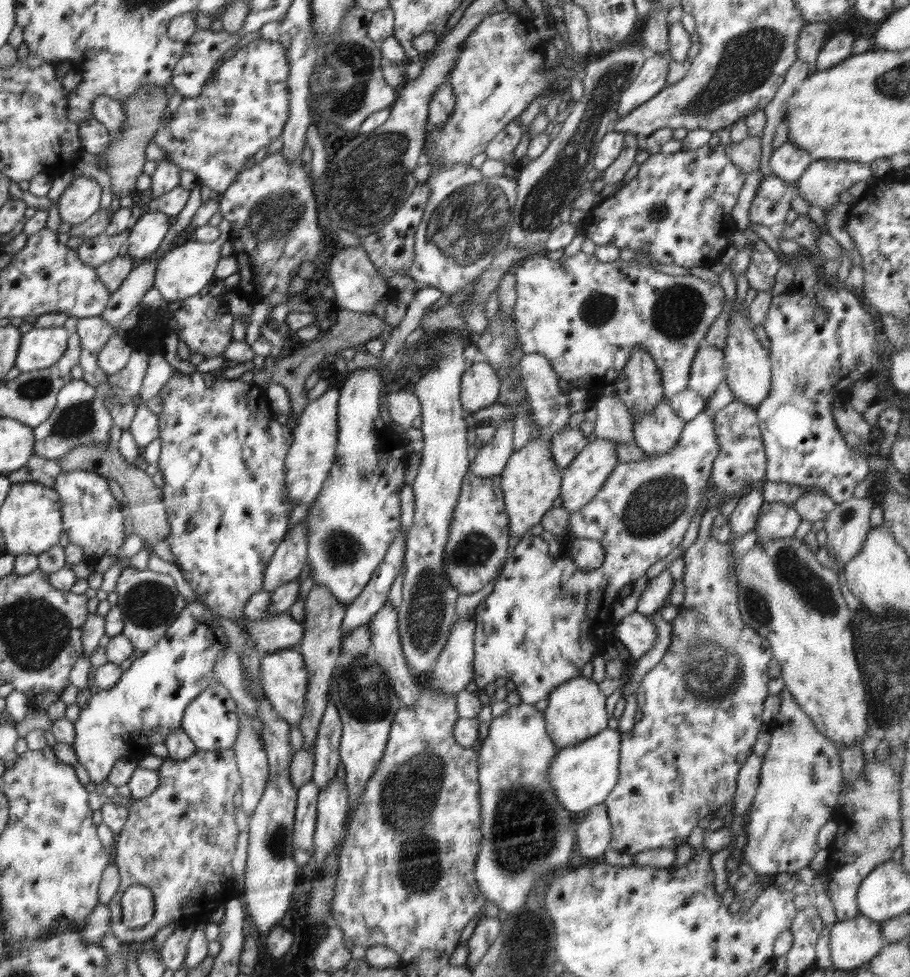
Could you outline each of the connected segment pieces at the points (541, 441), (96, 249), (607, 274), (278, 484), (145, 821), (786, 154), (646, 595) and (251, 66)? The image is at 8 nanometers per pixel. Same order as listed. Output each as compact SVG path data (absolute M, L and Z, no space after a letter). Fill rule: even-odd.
M544 434L530 439L524 448L512 453L501 472L501 490L509 517L510 536L530 533L535 525L540 524L542 517L551 510L552 502L560 495L563 471L556 466L550 446L550 438Z
M128 226L123 232L118 234L107 235L104 232L87 239L85 243L82 243L76 249L78 258L86 264L92 265L94 268L105 262L112 261L116 256L119 256L121 245L125 244L131 228L132 226Z
M637 252L634 262L600 262L590 254L550 260L545 253L531 256L514 274L517 299L512 308L515 329L526 355L544 355L559 380L566 380L571 389L588 389L612 383L621 373L634 347L642 347L654 359L663 379L663 396L672 400L688 384L690 369L710 325L722 312L724 291L693 275L668 275L646 261L646 252Z
M177 371L159 395L163 409L158 416L161 453L157 468L164 475L162 503L172 531L167 541L198 600L220 618L234 621L249 636L243 626L244 605L262 590L266 565L286 537L295 507L288 501L285 462L293 441L292 428L276 421L261 385L222 378L215 372L185 375Z
M234 747L219 751L198 749L184 760L166 757L157 768L157 773L159 785L154 792L139 801L132 801L129 805L129 818L124 828L116 834L113 848L112 864L119 870L120 884L107 906L111 920L110 934L114 934L124 944L135 947L146 943L170 924L176 924L177 929L183 929L196 928L197 924L209 922L217 908L225 906L230 898L236 896L232 859L240 831L234 821L236 810L232 798L241 790L241 776ZM137 884L147 886L152 891L154 914L147 927L130 929L122 922L120 901L126 888Z
M787 140L772 151L769 165L772 172L784 182L797 182L811 163L810 155Z
M667 568L647 582L646 590L642 592L635 611L648 616L648 614L664 608L663 606L668 602L672 588L674 588L674 580Z
M266 39L239 49L232 58L220 58L203 91L194 98L184 96L170 125L155 132L145 148L146 160L158 164L168 158L170 164L193 172L198 184L205 184L219 197L237 179L248 157L281 136L290 112L286 84L289 70L284 44Z

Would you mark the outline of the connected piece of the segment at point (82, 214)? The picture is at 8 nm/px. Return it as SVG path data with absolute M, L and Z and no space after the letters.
M73 178L60 196L57 208L62 222L77 225L100 210L102 186L94 178Z

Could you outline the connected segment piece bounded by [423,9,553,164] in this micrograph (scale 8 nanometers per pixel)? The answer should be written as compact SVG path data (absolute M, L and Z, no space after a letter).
M509 9L486 16L473 28L470 36L462 42L462 52L447 80L455 96L456 108L450 114L448 124L444 124L441 129L427 132L423 153L429 158L428 164L470 164L474 156L485 152L487 144L494 136L510 122L518 119L530 102L548 92L546 86L550 86L553 79L547 79L543 75L544 54L548 44L549 41L540 38L536 28L522 25L519 16L509 13Z

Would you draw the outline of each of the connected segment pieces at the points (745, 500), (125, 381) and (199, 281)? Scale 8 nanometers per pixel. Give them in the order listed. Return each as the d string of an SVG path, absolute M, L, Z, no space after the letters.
M756 486L740 496L734 512L727 518L732 537L742 536L755 529L760 507L764 504L762 489L762 486Z
M135 349L127 365L116 374L109 375L107 384L119 386L127 392L127 397L138 396L149 363L149 354L143 349Z
M223 220L219 224L221 233L214 242L200 242L196 239L185 241L172 247L157 261L153 286L158 288L168 303L198 294L215 277L216 265L222 258L222 244L229 240L229 227L230 223Z

